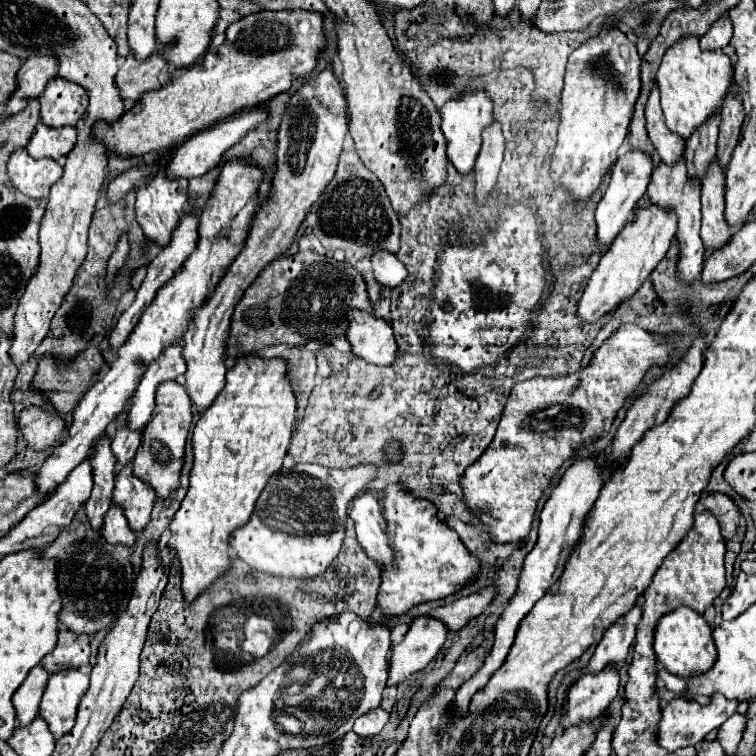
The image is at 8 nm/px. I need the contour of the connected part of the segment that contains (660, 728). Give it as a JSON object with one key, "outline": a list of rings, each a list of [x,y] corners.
{"outline":[[[713,696],[709,706],[701,706],[695,700],[683,700],[683,698],[675,698],[671,700],[663,710],[661,710],[661,720],[657,724],[657,744],[669,752],[675,752],[679,748],[685,746],[695,746],[697,742],[701,742],[709,732],[717,730],[733,712],[735,712],[737,704],[727,700],[725,696]]]}

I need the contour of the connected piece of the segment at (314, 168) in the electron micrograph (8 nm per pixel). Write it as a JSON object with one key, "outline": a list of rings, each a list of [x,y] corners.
{"outline":[[[327,66],[323,72],[309,78],[301,88],[291,94],[285,106],[283,120],[279,124],[277,172],[273,176],[273,190],[267,202],[253,218],[245,248],[231,262],[231,266],[215,286],[211,298],[207,298],[207,302],[199,310],[195,310],[193,324],[189,324],[189,330],[183,336],[183,356],[187,362],[185,390],[195,412],[201,414],[205,408],[209,408],[225,386],[227,368],[223,360],[223,336],[227,336],[227,324],[231,324],[231,312],[235,304],[255,280],[255,276],[275,256],[281,256],[289,250],[299,230],[299,224],[307,218],[311,206],[335,176],[347,130],[349,116],[343,86],[333,74],[333,66]]]}

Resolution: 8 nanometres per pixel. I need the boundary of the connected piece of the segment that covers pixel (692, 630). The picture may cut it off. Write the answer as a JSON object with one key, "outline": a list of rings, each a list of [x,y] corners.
{"outline":[[[687,606],[667,612],[665,616],[659,618],[659,622],[655,624],[653,650],[659,658],[659,662],[671,674],[675,674],[679,678],[689,678],[689,676],[695,676],[697,672],[707,672],[709,668],[713,668],[715,658],[717,658],[717,650],[715,650],[713,636],[711,636],[711,626],[703,618],[703,614],[699,614]]]}

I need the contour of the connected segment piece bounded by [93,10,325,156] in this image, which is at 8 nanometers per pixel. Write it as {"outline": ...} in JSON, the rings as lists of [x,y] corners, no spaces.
{"outline":[[[281,10],[281,12],[259,12],[251,14],[227,28],[227,42],[219,48],[211,48],[205,54],[205,62],[193,66],[191,70],[181,72],[171,82],[167,82],[161,90],[151,90],[143,94],[143,98],[127,110],[121,120],[115,124],[99,122],[93,132],[99,140],[107,144],[109,154],[119,156],[145,156],[147,152],[163,152],[175,144],[181,144],[191,132],[199,132],[207,128],[211,122],[225,118],[227,114],[241,110],[245,106],[257,106],[285,90],[291,88],[295,76],[309,76],[317,64],[317,56],[321,46],[325,44],[323,36],[323,16],[307,10]]]}

